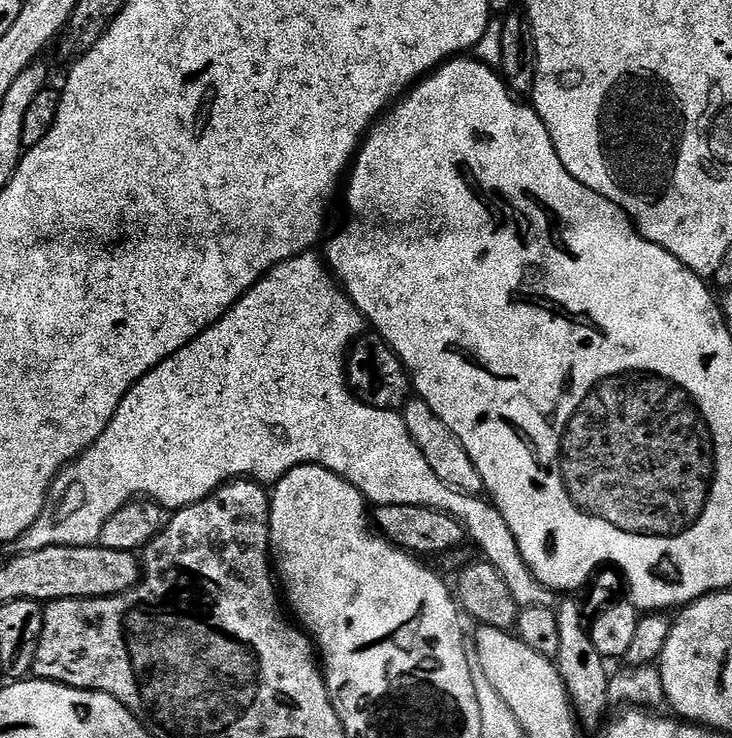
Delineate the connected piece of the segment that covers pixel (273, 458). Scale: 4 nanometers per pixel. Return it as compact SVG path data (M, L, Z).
M309 250L301 256L296 256L294 259L280 264L277 268L273 268L217 324L209 326L203 334L195 336L185 348L180 348L170 358L163 360L154 370L146 373L126 394L126 398L122 398L110 426L106 426L106 430L100 435L98 442L91 444L77 460L72 461L56 477L52 484L52 490L48 493L48 500L44 503L42 514L36 519L34 526L30 526L30 530L20 536L19 551L21 553L45 552L48 548L87 548L95 545L100 539L104 523L115 512L122 510L122 506L132 503L137 498L147 498L165 510L179 510L189 508L190 505L197 504L199 500L206 499L209 494L227 484L229 480L247 478L265 486L272 486L298 466L317 464L338 474L346 482L350 482L363 494L365 501L371 502L373 505L436 508L437 511L452 516L464 527L467 539L473 540L480 547L480 552L484 555L481 557L487 563L492 564L494 570L498 570L498 574L502 574L502 582L506 582L506 587L510 589L510 594L517 606L551 609L557 603L557 593L549 592L542 582L538 582L538 578L534 578L530 566L526 566L526 562L522 558L522 550L518 550L518 542L514 542L514 534L510 534L510 526L506 526L506 518L502 518L502 514L491 499L485 498L483 495L468 496L465 492L455 492L453 488L447 488L438 478L438 474L434 474L434 470L430 470L430 462L426 462L426 458L414 442L410 430L406 430L406 422L399 411L373 408L371 404L366 404L363 400L357 400L353 396L352 389L348 386L346 371L348 354L352 345L360 339L365 331L366 321L360 311L352 305L352 299L340 287L327 263L321 257L319 260L315 256L316 254L315 251Z

